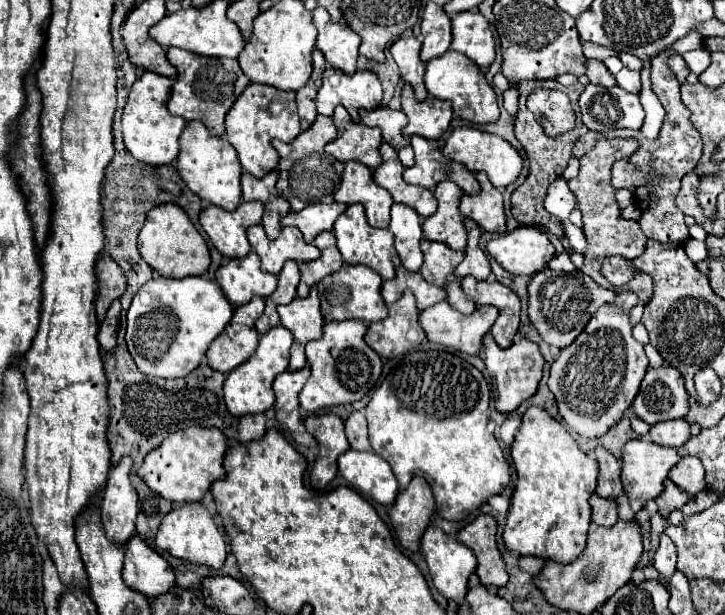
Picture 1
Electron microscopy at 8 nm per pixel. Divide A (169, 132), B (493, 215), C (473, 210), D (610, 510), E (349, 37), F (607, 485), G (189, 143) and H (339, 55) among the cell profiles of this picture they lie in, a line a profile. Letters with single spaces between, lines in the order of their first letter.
A
B C
D
E H
F
G

